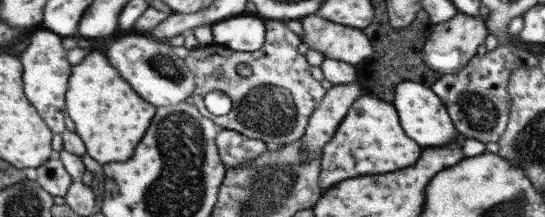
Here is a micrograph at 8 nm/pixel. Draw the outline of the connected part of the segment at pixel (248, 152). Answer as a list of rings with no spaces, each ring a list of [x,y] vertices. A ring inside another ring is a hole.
[[[222,129],[215,138],[221,161],[227,169],[256,160],[270,148],[266,143],[232,129]]]

